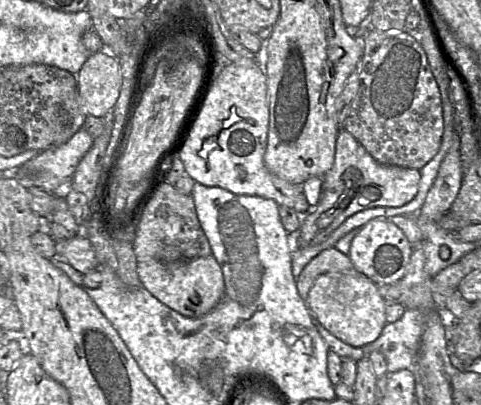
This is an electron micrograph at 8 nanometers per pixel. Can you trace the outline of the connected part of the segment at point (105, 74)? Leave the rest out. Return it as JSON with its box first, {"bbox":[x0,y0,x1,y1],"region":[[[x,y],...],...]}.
{"bbox":[76,46,122,118],"region":[[[103,46],[88,58],[76,78],[84,115],[104,118],[114,107],[122,86],[118,58]]]}

